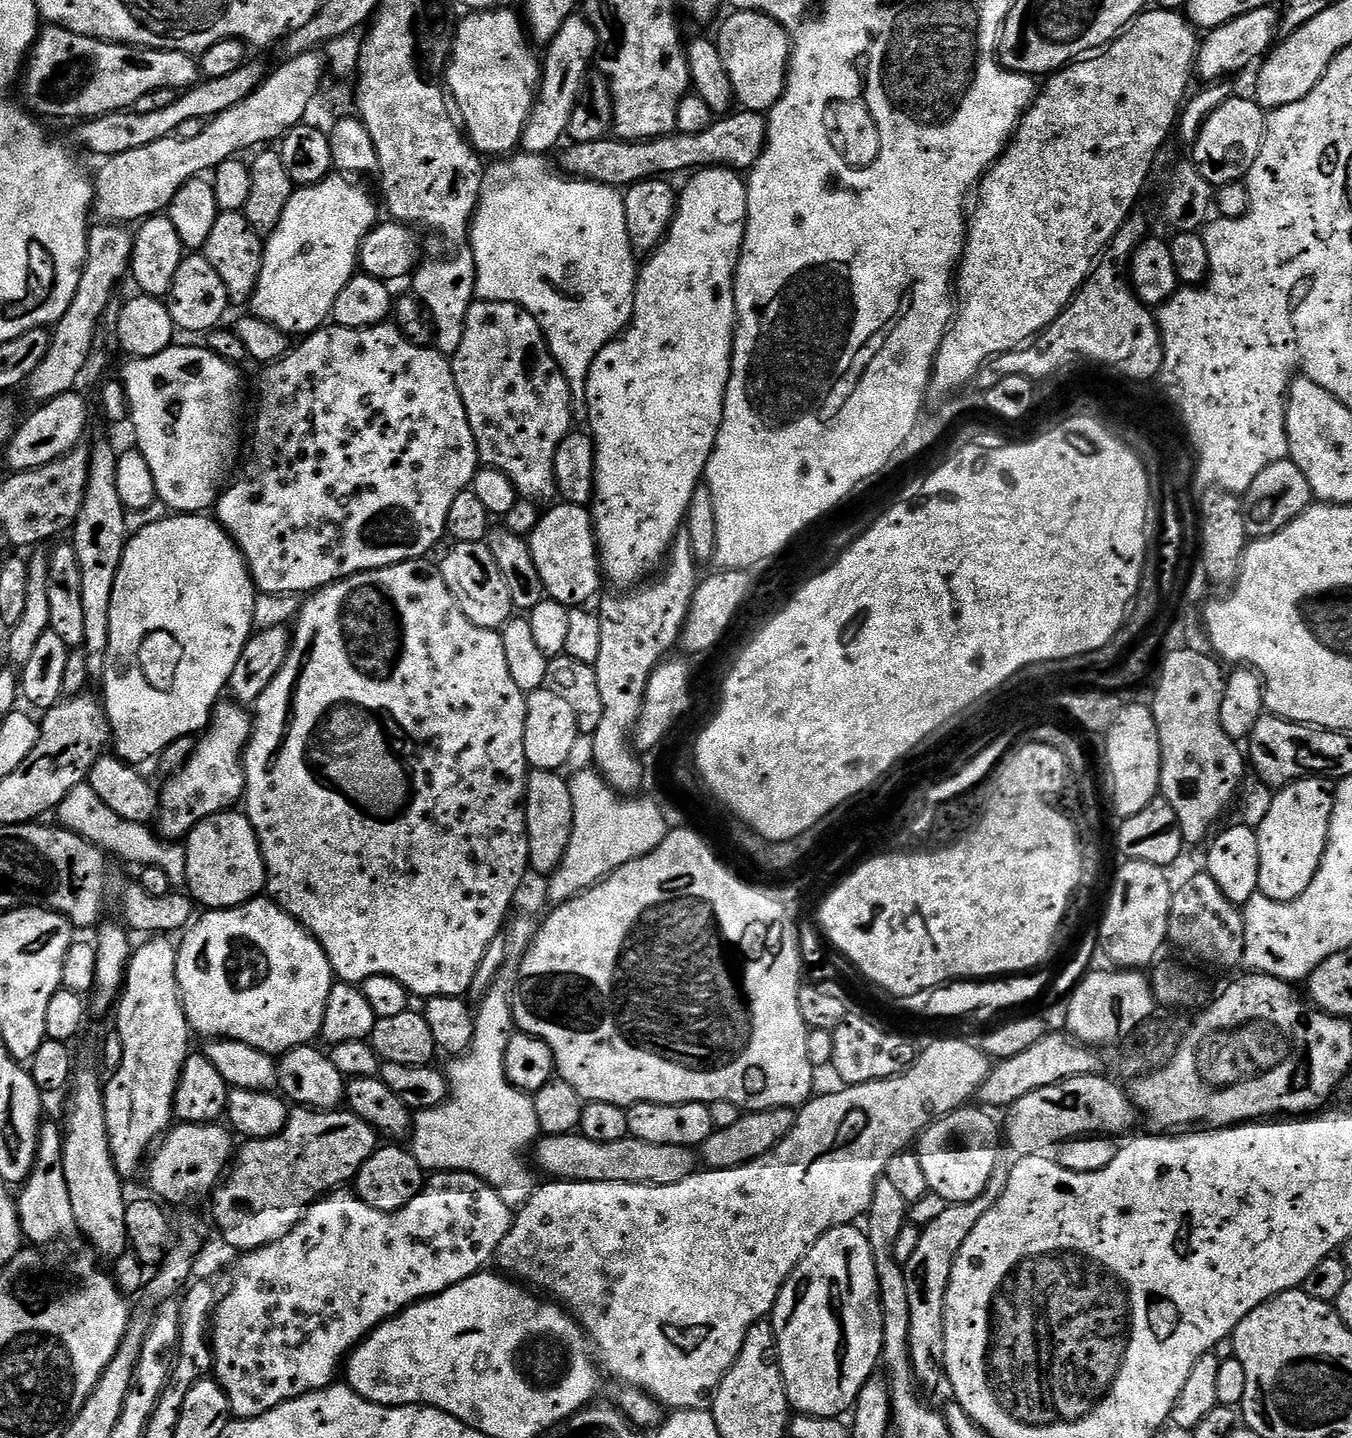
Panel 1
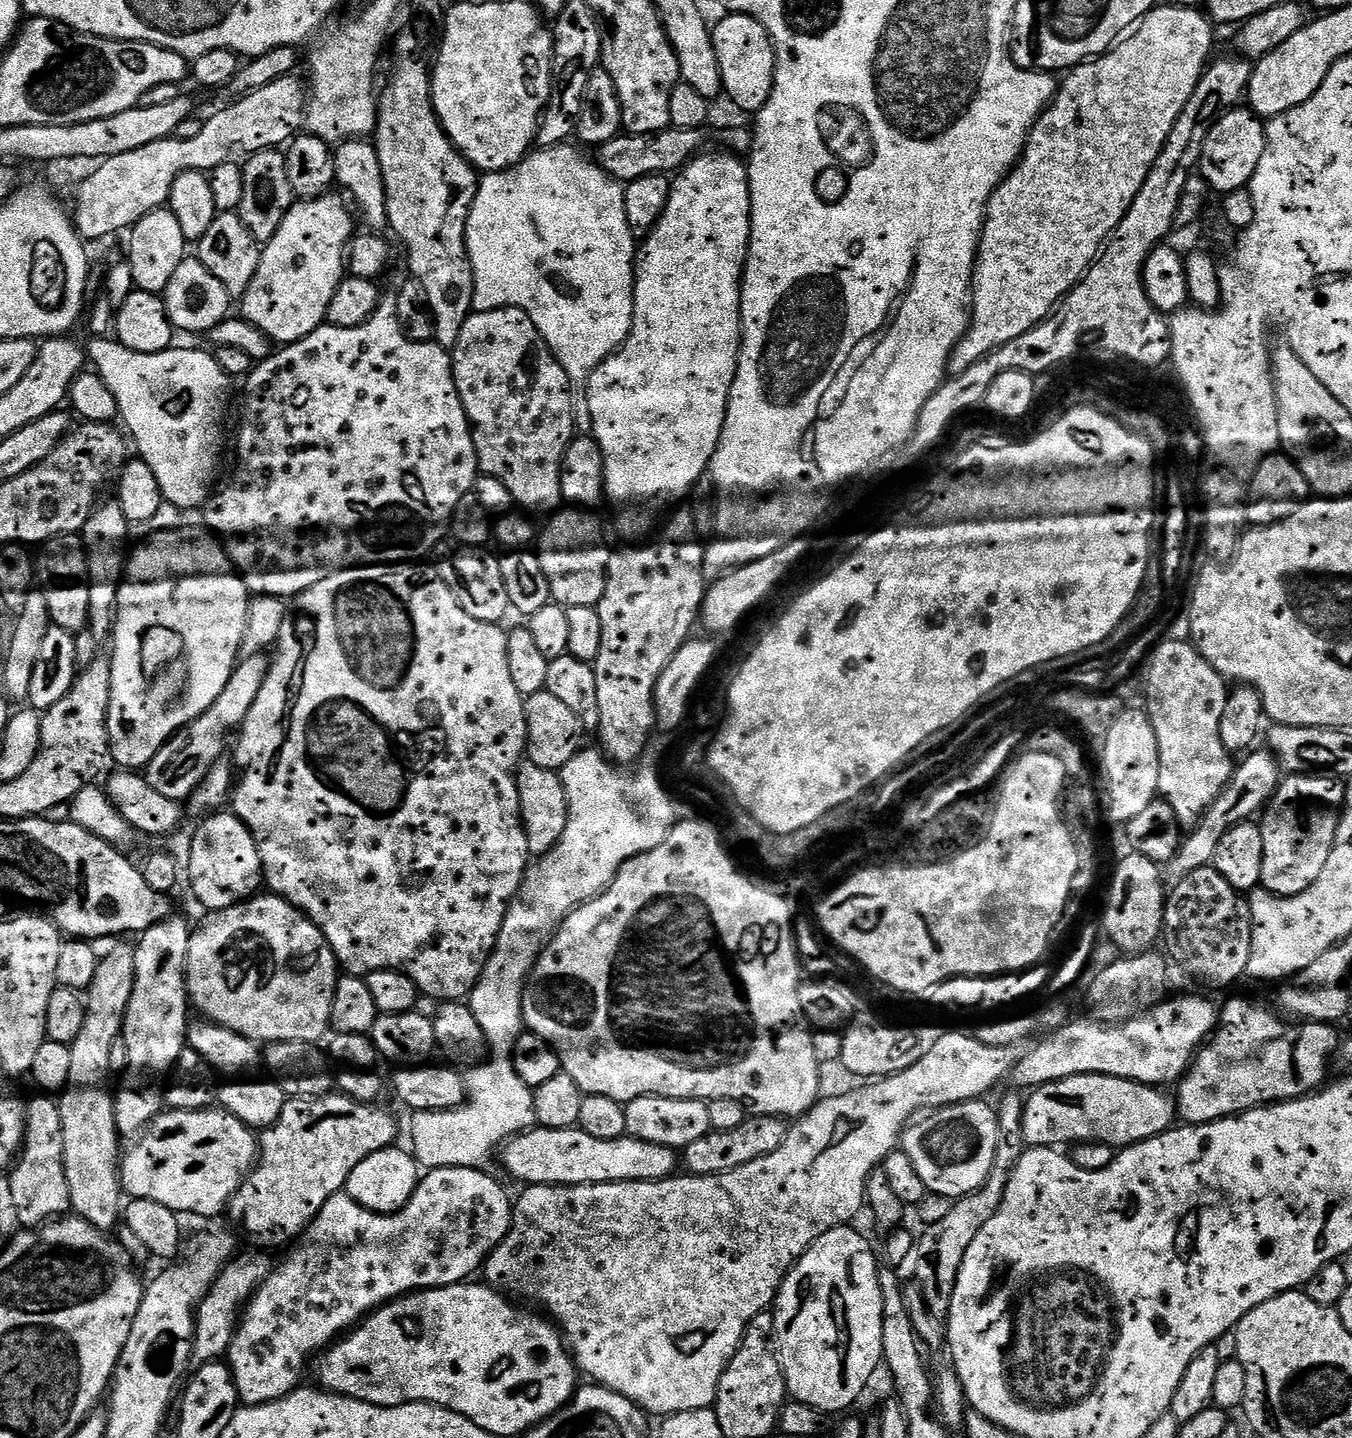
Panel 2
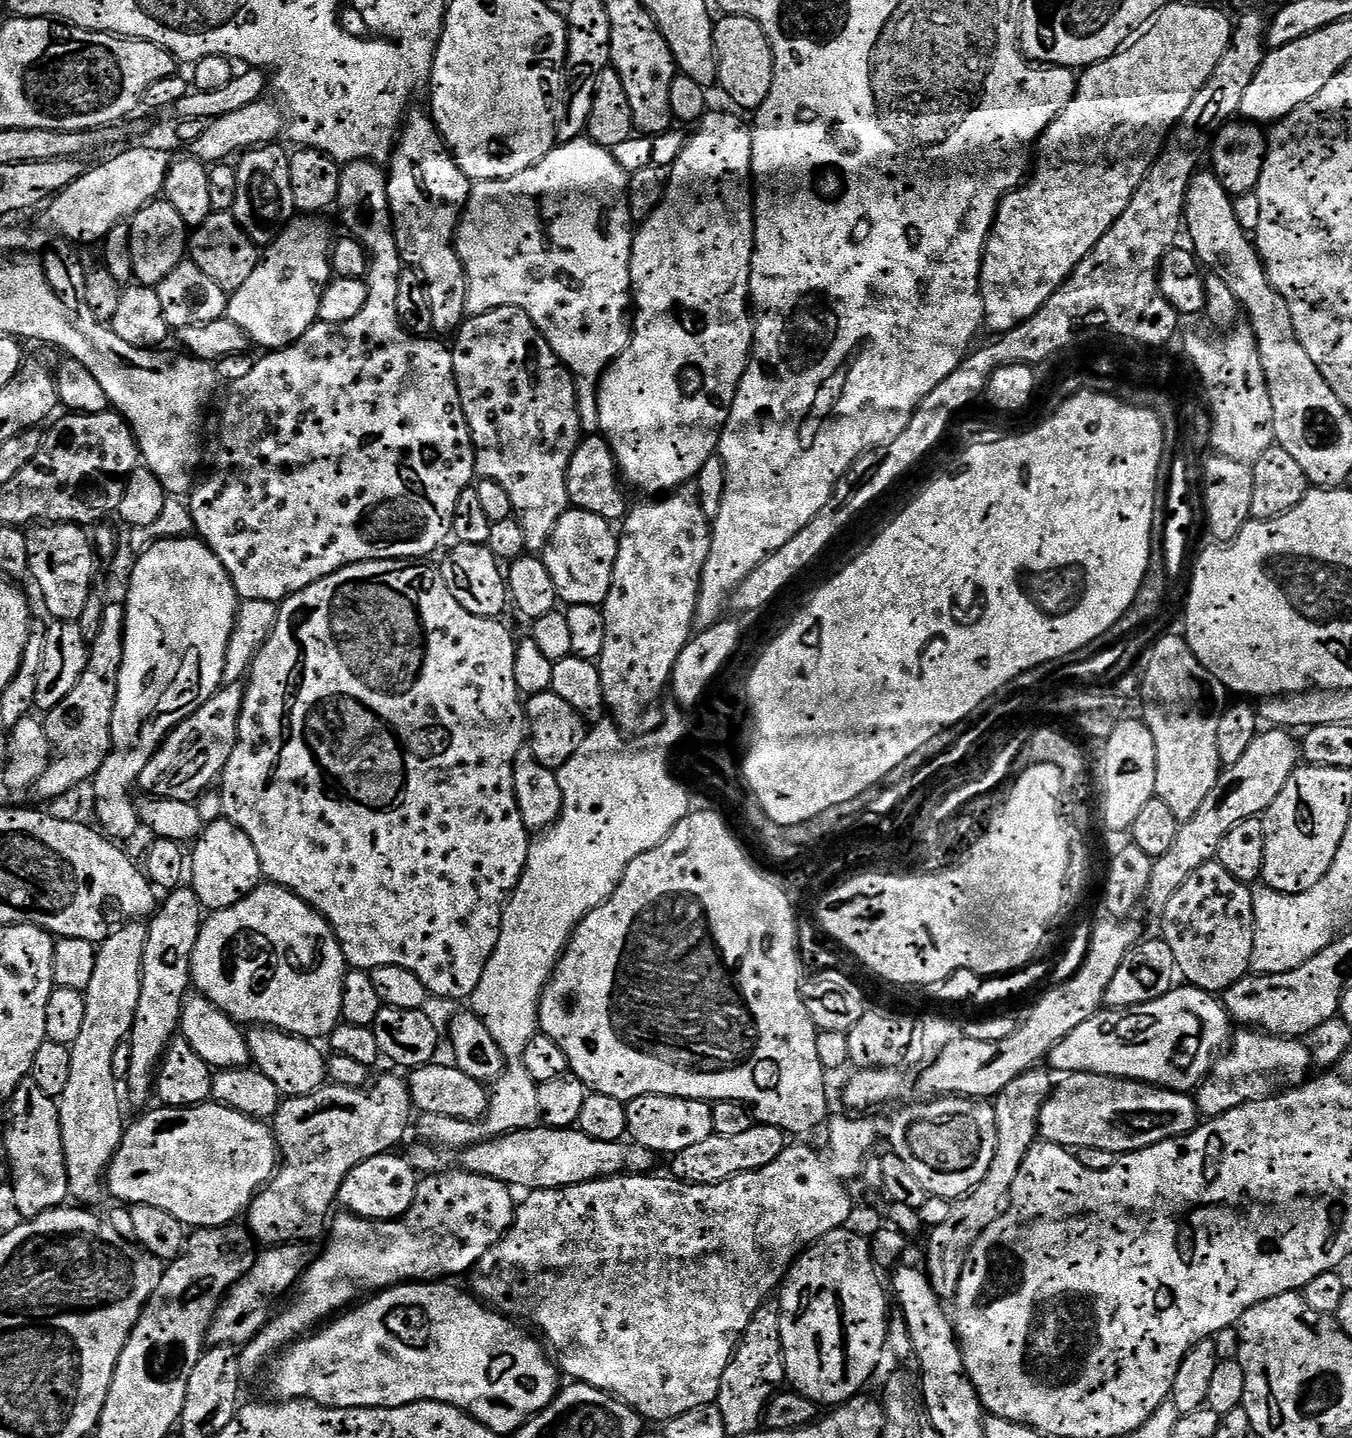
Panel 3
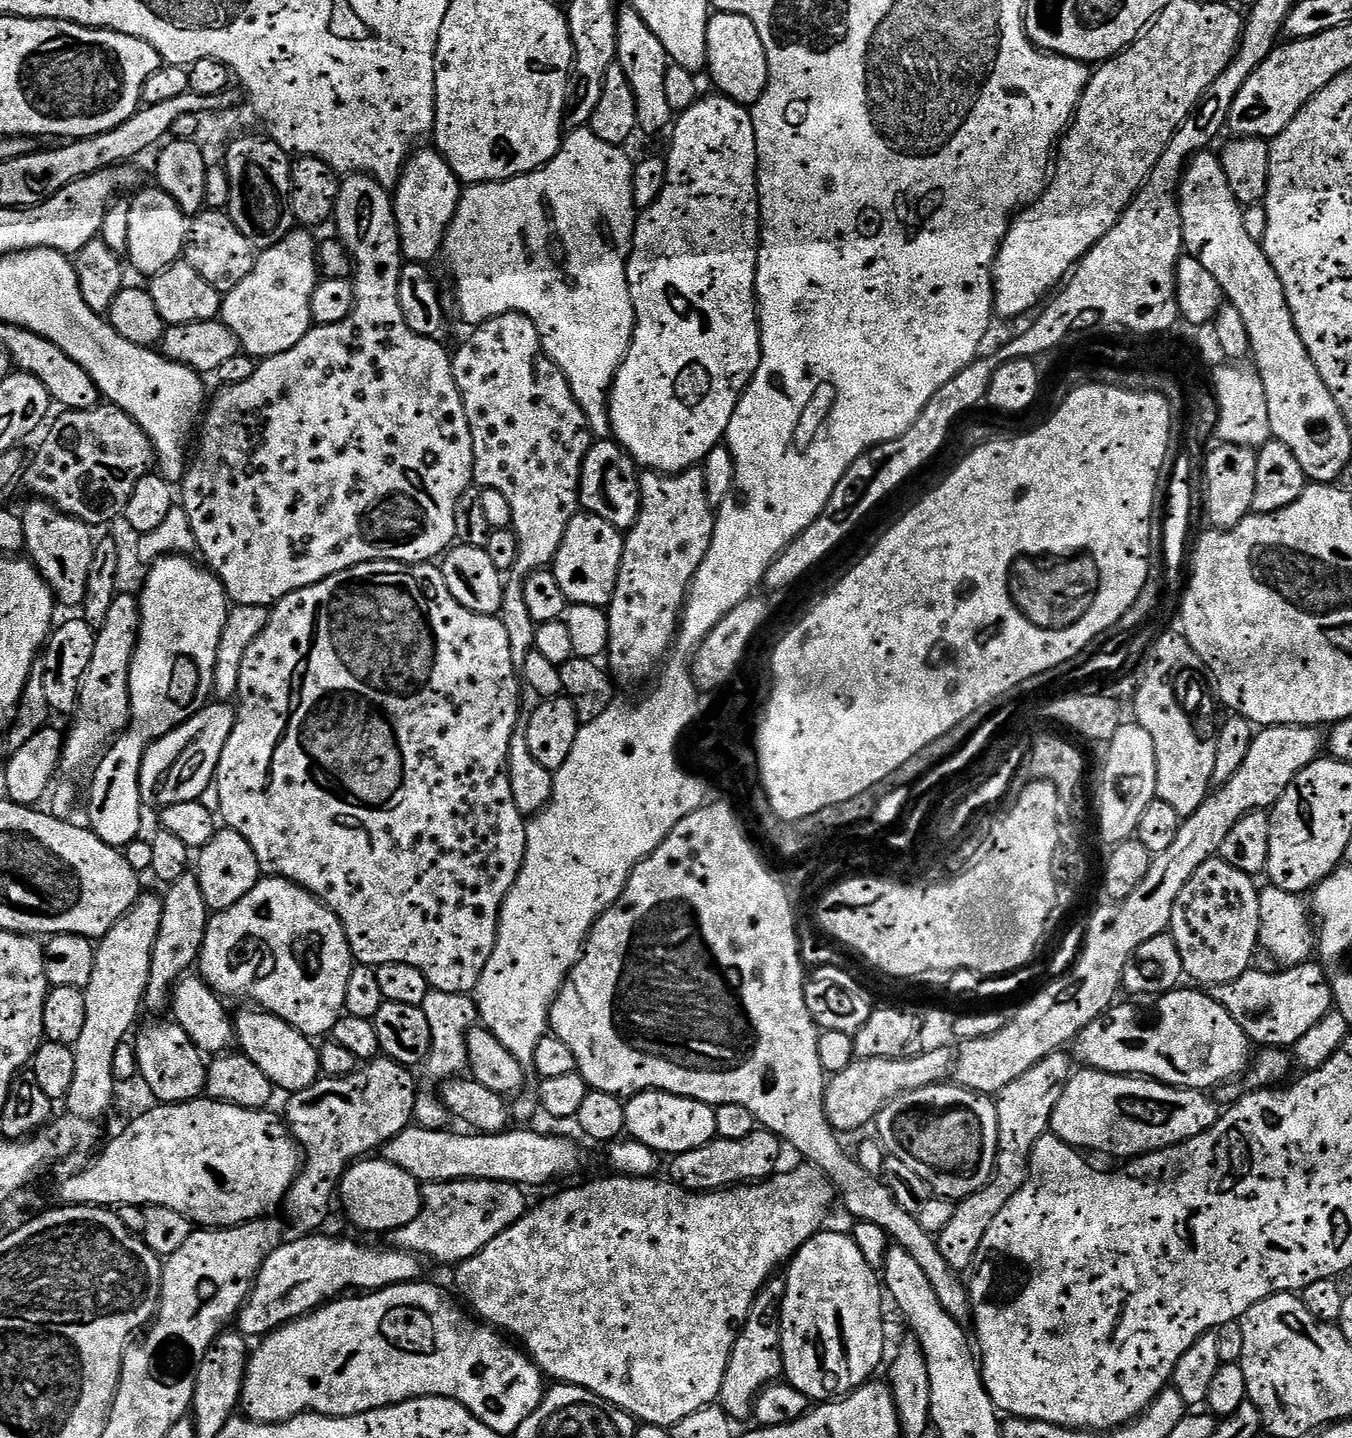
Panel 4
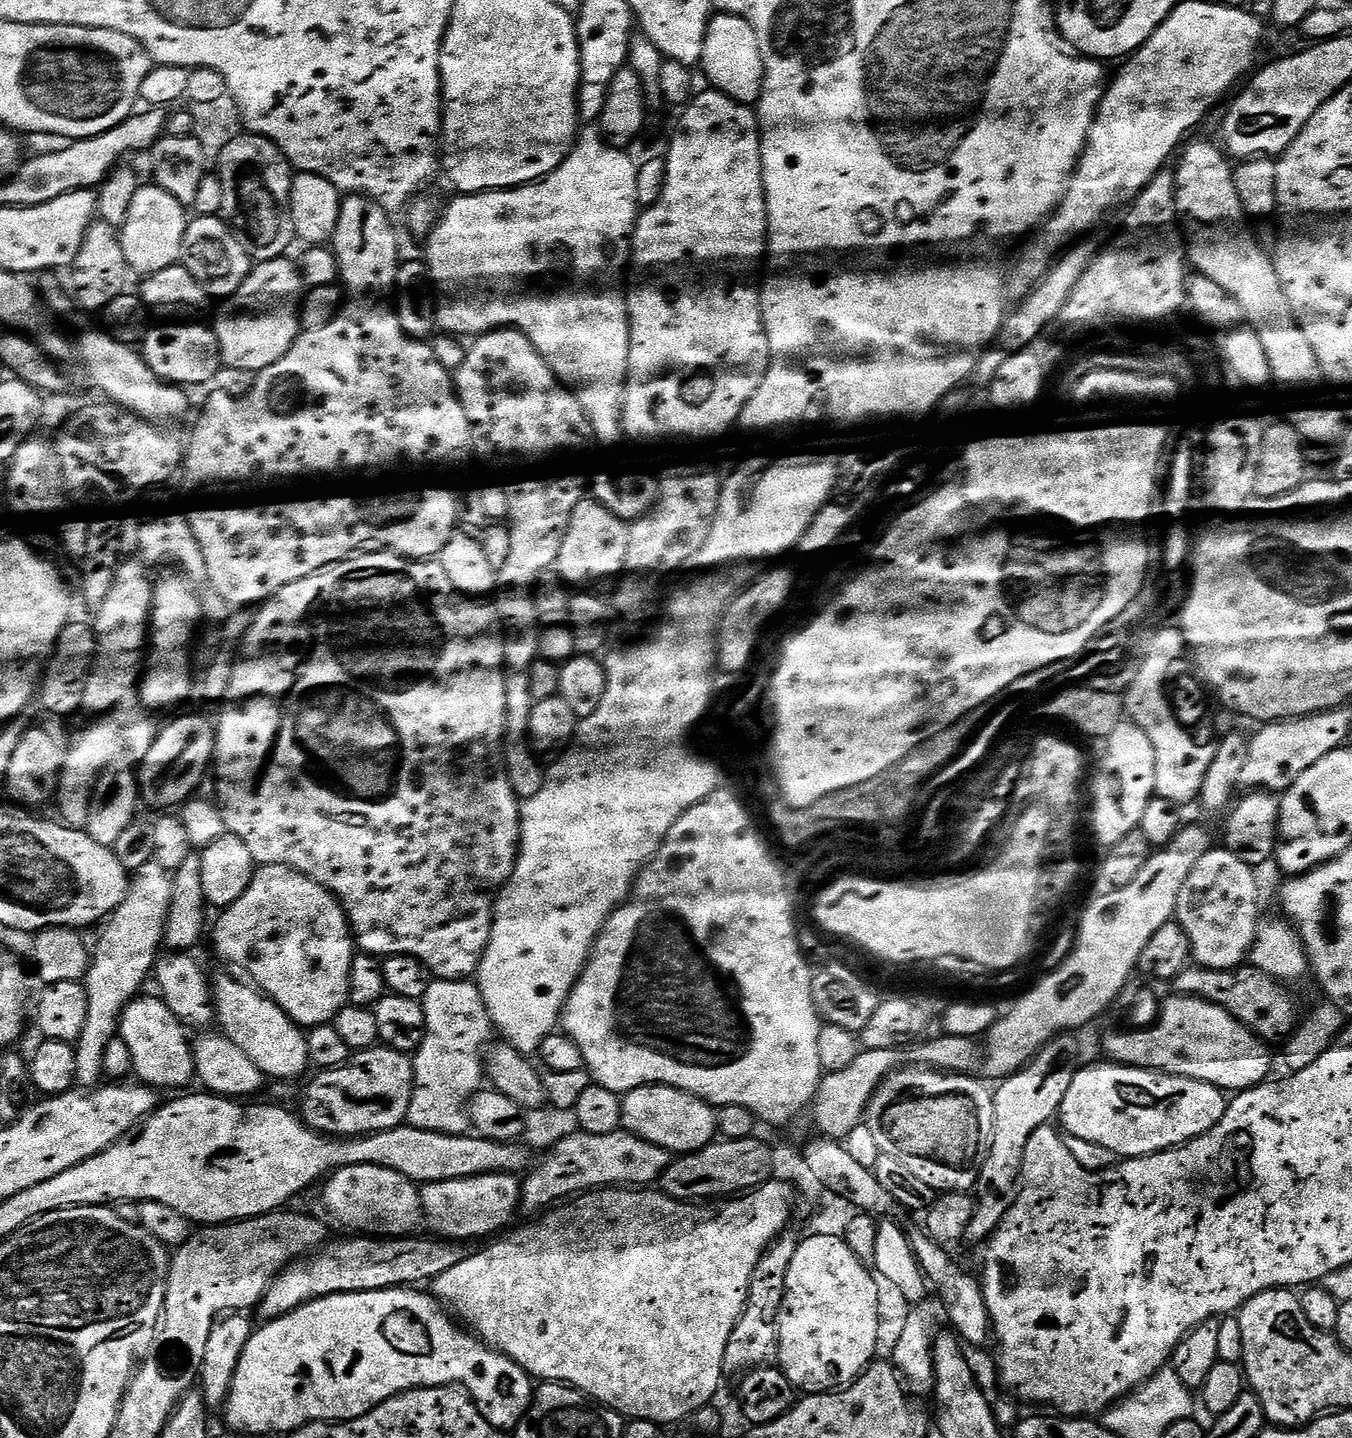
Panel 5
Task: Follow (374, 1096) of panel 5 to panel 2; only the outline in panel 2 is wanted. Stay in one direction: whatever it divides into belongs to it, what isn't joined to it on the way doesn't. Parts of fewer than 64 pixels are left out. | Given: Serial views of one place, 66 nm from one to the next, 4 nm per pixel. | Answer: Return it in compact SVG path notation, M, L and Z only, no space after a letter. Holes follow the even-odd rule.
M329 1094L319 1098L289 1099L278 1118L278 1122L274 1122L272 1128L265 1128L259 1133L258 1159L248 1177L241 1182L239 1190L233 1194L232 1201L228 1203L226 1209L226 1216L229 1216L244 1231L244 1236L250 1243L257 1244L260 1247L257 1249L280 1248L283 1244L289 1243L288 1245L291 1245L293 1242L299 1241L308 1225L311 1224L312 1219L322 1210L322 1206L326 1206L326 1202L330 1198L341 1195L347 1189L350 1174L354 1174L354 1166L358 1166L358 1162L366 1162L366 1158L370 1158L370 1154L374 1154L378 1150L393 1147L395 1140L392 1139L396 1136L396 1120L386 1109L380 1107L371 1104L359 1104L357 1100L351 1100L349 1096L341 1096L339 1094Z

